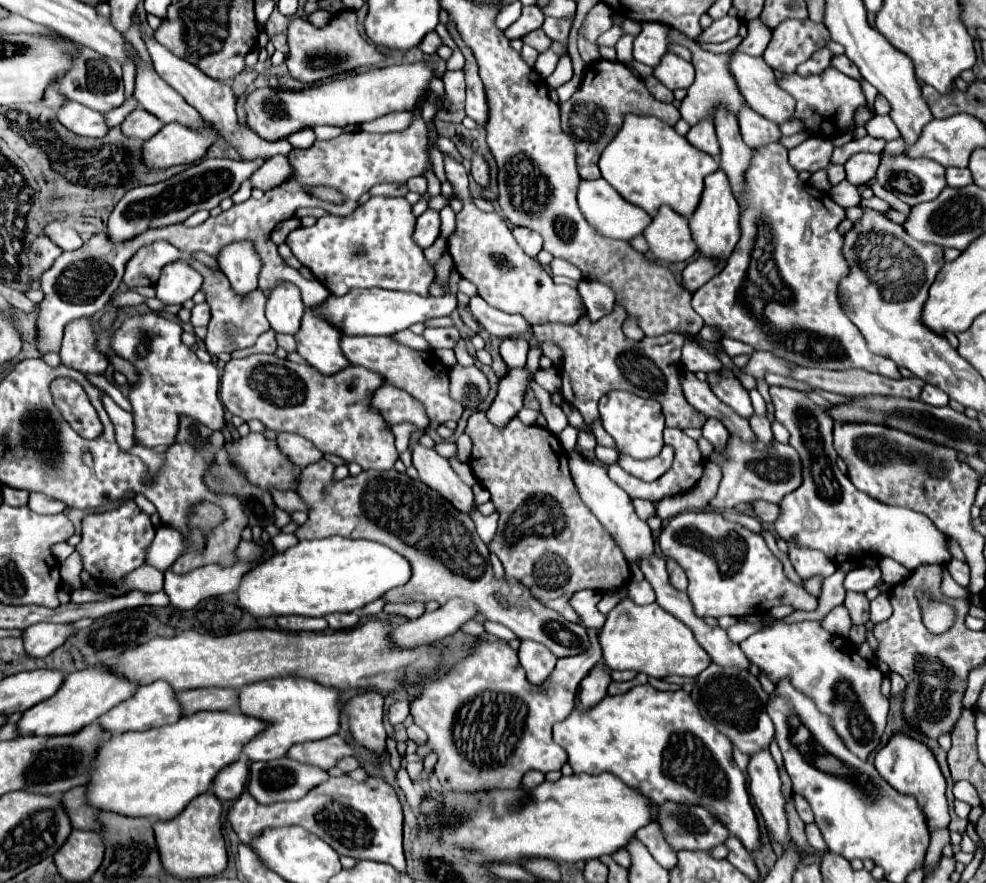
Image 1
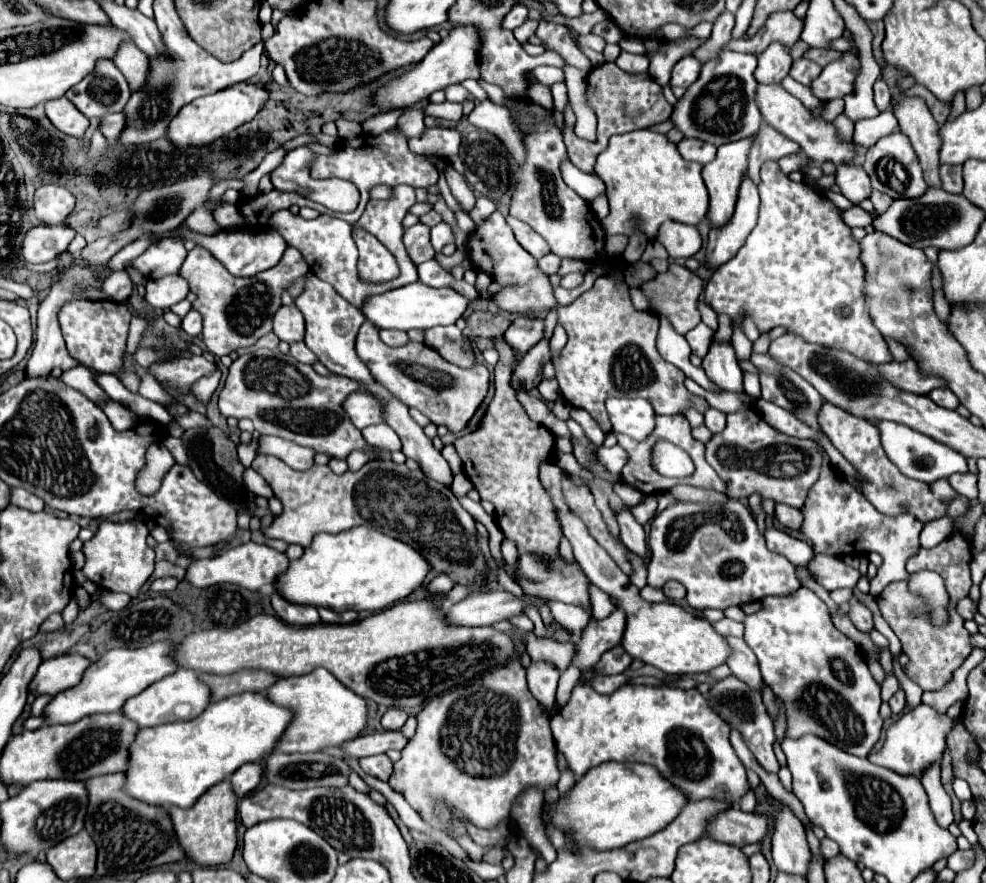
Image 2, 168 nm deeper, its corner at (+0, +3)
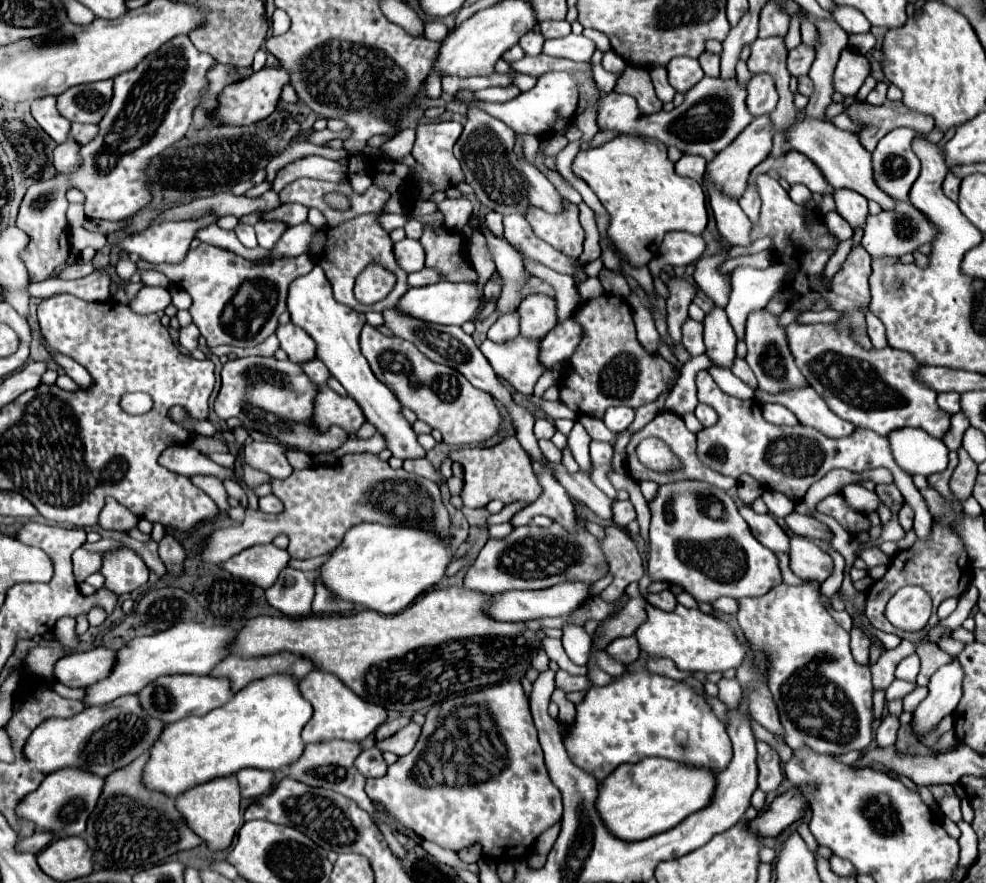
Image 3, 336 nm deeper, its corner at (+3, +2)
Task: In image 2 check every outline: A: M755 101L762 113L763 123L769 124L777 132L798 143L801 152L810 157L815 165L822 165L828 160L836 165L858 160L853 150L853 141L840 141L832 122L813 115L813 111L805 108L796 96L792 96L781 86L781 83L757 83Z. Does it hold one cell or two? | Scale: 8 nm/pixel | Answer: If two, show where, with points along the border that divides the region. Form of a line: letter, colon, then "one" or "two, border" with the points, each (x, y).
A: one

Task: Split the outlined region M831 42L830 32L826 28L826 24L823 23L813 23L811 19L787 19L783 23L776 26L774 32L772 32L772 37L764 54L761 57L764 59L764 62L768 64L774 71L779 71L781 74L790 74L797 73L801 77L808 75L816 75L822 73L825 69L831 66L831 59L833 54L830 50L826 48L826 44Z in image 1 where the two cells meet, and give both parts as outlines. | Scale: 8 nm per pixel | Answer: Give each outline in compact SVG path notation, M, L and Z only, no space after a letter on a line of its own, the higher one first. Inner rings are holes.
M787 19L783 23L776 26L772 37L764 54L761 57L774 71L779 71L781 74L795 73L796 68L810 59L819 49L823 49L828 42L831 42L830 32L826 28L826 24L813 23L811 19Z
M825 46L823 49L819 49L811 55L810 59L801 63L801 65L796 68L796 73L801 75L801 77L822 73L822 71L831 66L832 57L832 52Z

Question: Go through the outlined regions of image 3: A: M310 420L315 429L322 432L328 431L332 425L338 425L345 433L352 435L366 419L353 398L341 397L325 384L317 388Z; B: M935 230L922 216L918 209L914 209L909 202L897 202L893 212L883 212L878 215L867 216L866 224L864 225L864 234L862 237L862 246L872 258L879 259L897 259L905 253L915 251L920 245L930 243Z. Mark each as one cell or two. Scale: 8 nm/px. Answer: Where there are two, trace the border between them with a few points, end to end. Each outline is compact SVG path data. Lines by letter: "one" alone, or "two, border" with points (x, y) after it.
A: one
B: one

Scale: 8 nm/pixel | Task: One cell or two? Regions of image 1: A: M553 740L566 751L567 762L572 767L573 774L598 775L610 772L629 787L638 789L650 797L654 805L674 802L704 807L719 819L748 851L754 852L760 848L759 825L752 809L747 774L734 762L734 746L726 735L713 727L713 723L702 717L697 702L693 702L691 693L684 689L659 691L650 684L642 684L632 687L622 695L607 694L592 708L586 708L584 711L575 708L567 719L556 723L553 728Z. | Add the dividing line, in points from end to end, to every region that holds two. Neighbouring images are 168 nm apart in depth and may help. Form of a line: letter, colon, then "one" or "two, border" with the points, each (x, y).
A: one

